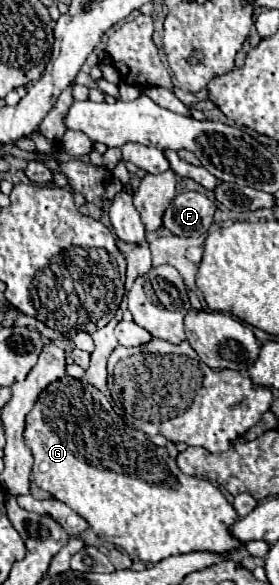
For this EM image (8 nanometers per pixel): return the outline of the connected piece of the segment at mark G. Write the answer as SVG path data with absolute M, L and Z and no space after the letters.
M65 375L43 389L27 415L25 443L35 457L35 483L77 511L101 539L125 551L133 547L143 563L159 563L165 557L189 551L227 553L241 549L239 541L229 535L229 525L237 519L237 511L223 493L207 479L181 473L167 449L155 447L145 433L127 427L95 385Z

